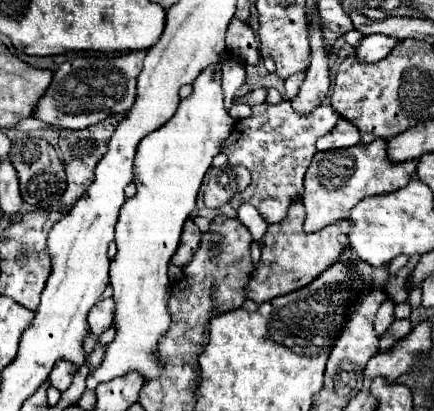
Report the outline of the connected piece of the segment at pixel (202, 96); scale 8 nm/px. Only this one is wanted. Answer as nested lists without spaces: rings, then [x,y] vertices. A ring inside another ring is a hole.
[[[220,64],[204,68],[192,84],[192,94],[178,104],[176,114],[138,144],[134,158],[134,184],[138,192],[120,208],[116,224],[118,252],[110,262],[110,284],[116,302],[116,338],[108,344],[100,368],[88,374],[88,390],[96,390],[98,384],[132,370],[144,374],[146,380],[156,378],[162,370],[156,348],[170,326],[170,314],[166,310],[170,298],[168,262],[178,248],[182,226],[196,206],[202,178],[212,158],[220,152],[222,140],[230,136],[234,126],[234,120],[224,108],[220,80]]]

